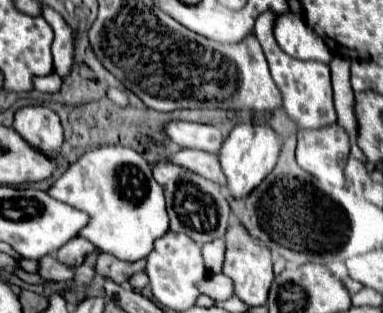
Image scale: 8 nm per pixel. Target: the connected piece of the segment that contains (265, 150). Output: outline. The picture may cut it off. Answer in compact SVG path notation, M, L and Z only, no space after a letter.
M239 123L235 131L229 133L229 137L223 141L223 147L219 151L223 173L227 175L227 189L231 197L247 197L275 167L275 161L279 159L281 151L281 137L275 129L263 123Z

